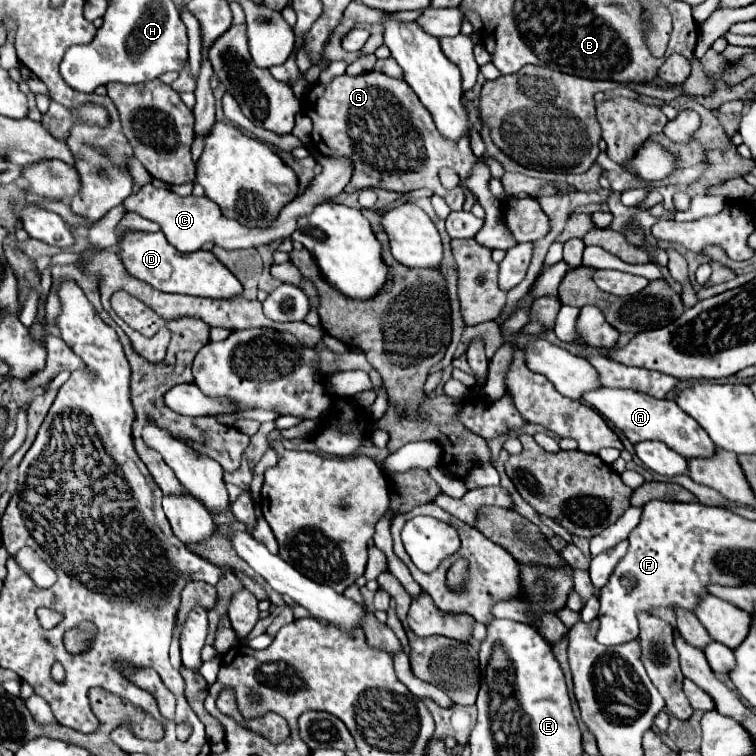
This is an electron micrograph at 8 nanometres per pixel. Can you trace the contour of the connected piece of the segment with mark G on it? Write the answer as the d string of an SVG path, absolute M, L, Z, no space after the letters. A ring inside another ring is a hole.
M370 71L358 77L348 75L334 77L328 85L314 85L310 89L308 97L304 99L304 113L312 119L314 125L312 129L314 149L326 157L352 161L352 179L344 187L346 193L370 187L380 187L396 193L406 193L412 189L430 189L434 195L440 195L452 211L462 211L468 187L460 183L454 189L444 189L438 173L442 167L450 167L458 173L460 179L468 179L478 163L478 157L472 155L472 151L468 151L468 143L466 149L452 149L452 145L446 139L440 139L440 133L436 131L426 107L420 103L420 99L416 99L416 93L402 79L394 79L378 71Z

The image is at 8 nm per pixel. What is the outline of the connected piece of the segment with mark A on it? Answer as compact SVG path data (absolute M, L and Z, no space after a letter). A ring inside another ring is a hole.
M598 389L590 391L584 395L584 401L600 411L606 419L610 419L626 437L630 443L640 443L640 441L662 441L666 443L672 451L682 455L684 459L696 459L696 457L712 457L716 455L716 445L712 443L710 435L692 419L688 417L676 401L670 399L656 399L648 393L640 391L624 391L624 389Z

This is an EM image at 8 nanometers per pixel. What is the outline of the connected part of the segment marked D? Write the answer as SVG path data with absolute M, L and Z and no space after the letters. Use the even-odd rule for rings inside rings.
M160 231L126 233L120 241L120 257L130 275L134 275L140 281L146 281L148 285L164 293L184 293L210 299L234 299L242 295L240 281L210 251L180 253L166 241L166 237Z

